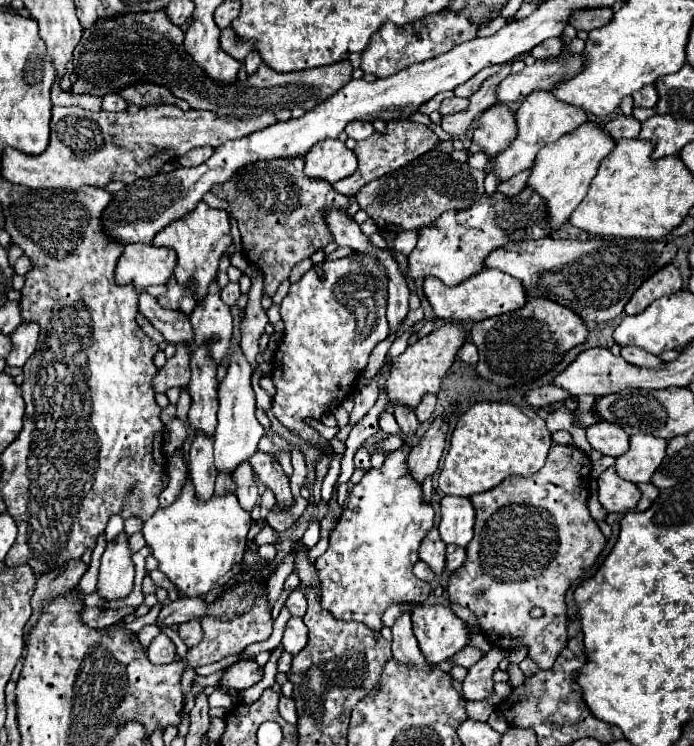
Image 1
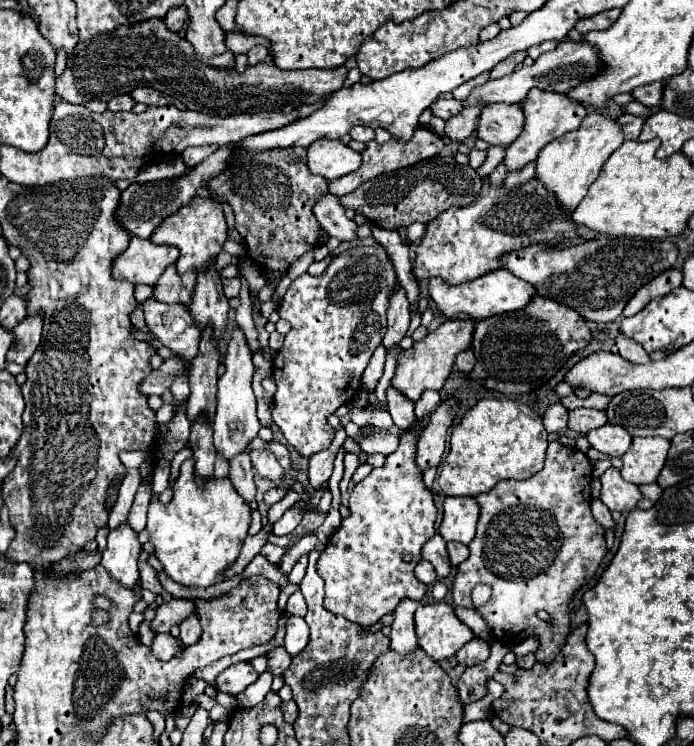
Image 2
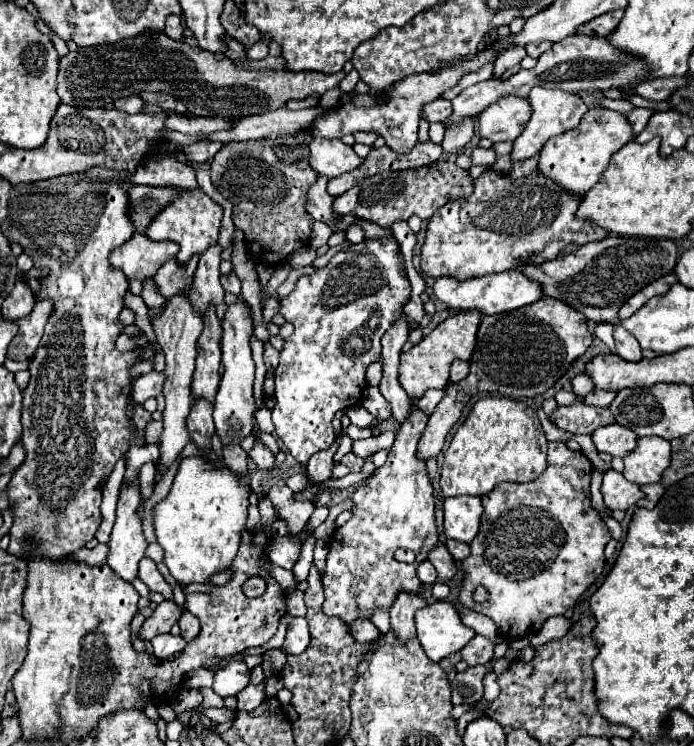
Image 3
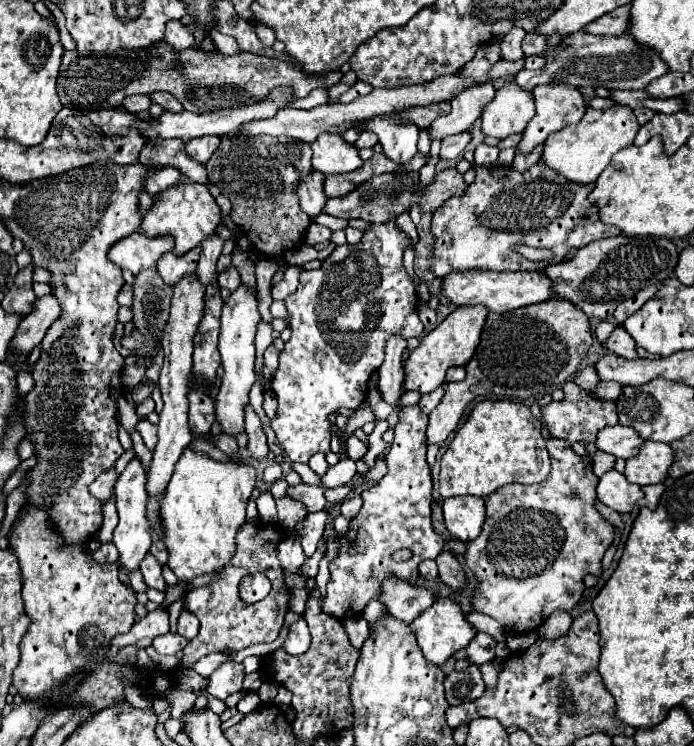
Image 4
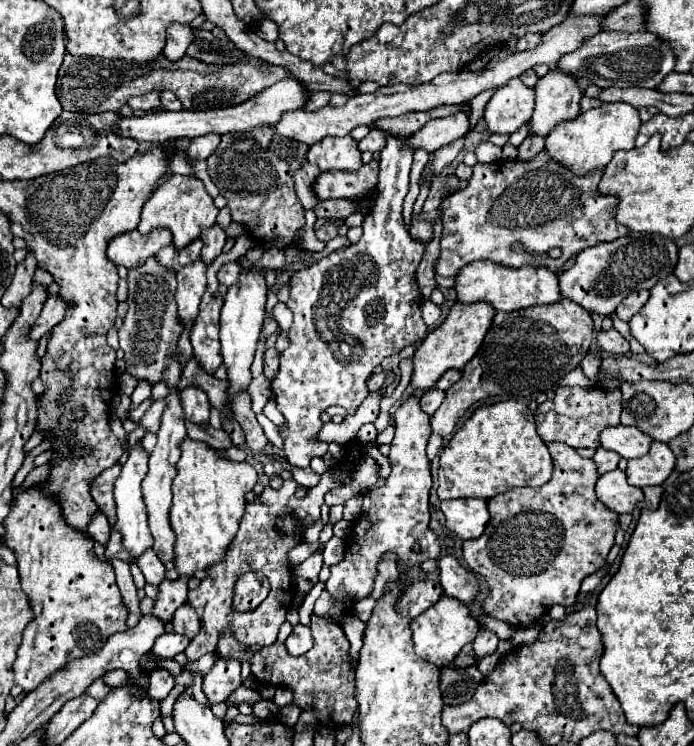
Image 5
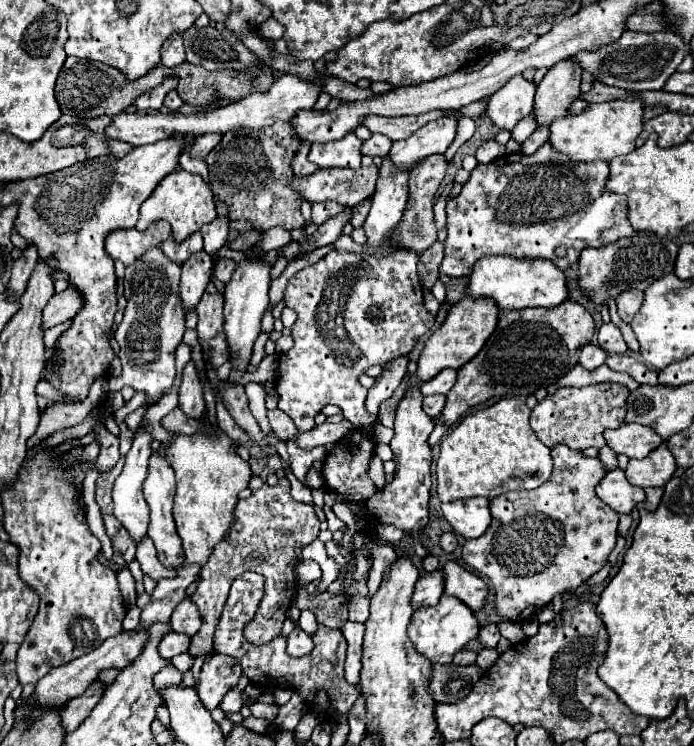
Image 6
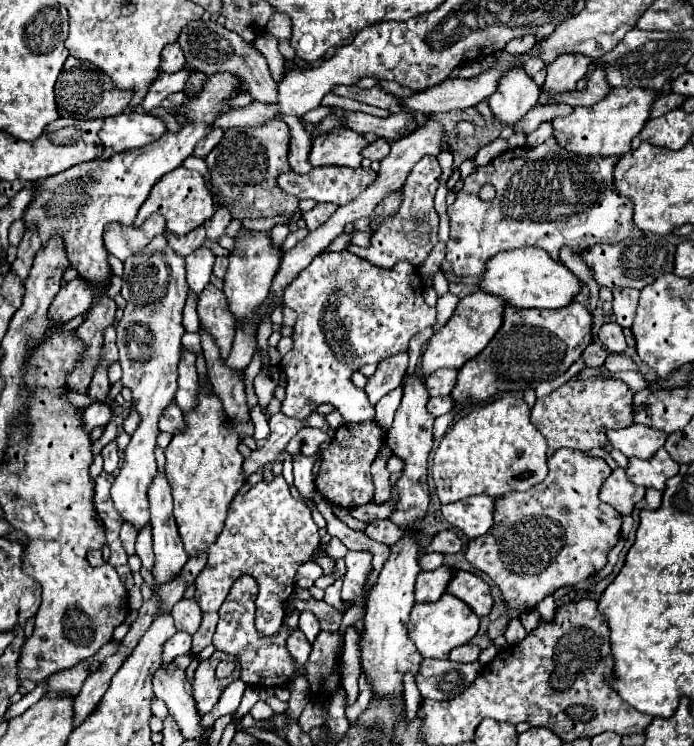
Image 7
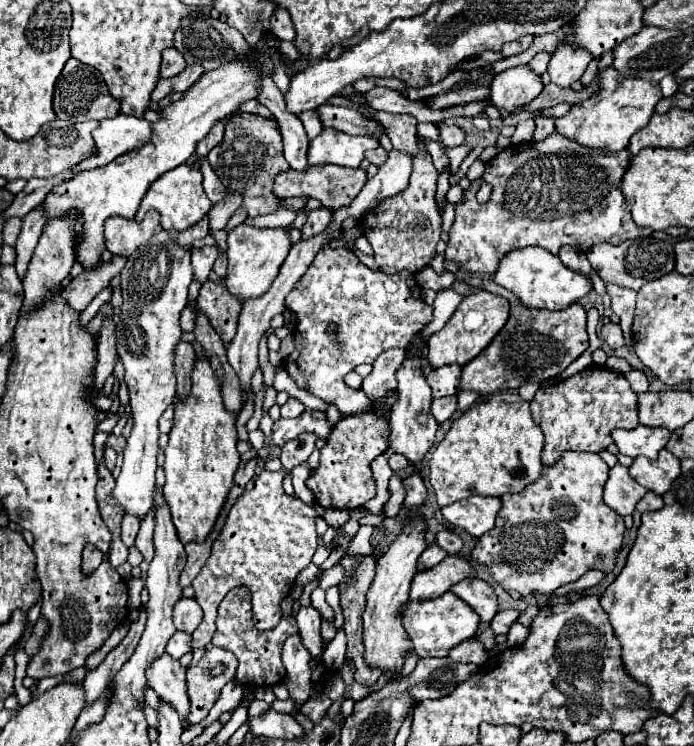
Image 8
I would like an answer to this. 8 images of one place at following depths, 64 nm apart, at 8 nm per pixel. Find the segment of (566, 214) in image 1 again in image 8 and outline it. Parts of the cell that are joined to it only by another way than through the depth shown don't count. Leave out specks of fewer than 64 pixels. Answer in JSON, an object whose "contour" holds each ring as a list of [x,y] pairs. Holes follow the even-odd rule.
{"contour":[[[612,66],[606,68],[600,76],[600,92],[576,106],[562,116],[556,118],[556,132],[564,138],[570,138],[586,148],[600,148],[600,150],[626,150],[632,134],[642,130],[654,114],[654,106],[662,98],[660,86],[648,80],[616,80],[616,72]]]}

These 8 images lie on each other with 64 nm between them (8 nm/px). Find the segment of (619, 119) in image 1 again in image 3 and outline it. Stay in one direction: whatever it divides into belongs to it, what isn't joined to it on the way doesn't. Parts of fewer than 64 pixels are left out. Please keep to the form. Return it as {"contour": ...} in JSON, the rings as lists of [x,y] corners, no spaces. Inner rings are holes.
{"contour":[[[634,108],[630,114],[626,114],[626,118],[634,130],[634,136],[638,136],[642,132],[642,128],[646,126],[650,116],[652,116],[652,110],[646,110],[646,108]]]}

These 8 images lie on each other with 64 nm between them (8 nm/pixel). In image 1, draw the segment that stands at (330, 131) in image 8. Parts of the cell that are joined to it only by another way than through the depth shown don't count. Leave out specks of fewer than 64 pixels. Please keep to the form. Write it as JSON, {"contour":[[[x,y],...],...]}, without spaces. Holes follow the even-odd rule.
{"contour":[[[324,140],[320,144],[314,144],[304,160],[306,176],[320,178],[330,184],[352,176],[358,168],[354,152],[348,150],[340,140]]]}

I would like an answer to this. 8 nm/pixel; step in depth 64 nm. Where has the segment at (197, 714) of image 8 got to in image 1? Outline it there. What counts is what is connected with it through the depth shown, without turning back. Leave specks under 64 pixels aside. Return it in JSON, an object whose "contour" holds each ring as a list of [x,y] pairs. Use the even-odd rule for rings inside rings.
{"contour":[[[240,660],[226,670],[220,684],[230,688],[230,690],[242,692],[242,690],[254,686],[256,682],[260,682],[262,676],[264,676],[262,666],[258,666],[254,660]]]}

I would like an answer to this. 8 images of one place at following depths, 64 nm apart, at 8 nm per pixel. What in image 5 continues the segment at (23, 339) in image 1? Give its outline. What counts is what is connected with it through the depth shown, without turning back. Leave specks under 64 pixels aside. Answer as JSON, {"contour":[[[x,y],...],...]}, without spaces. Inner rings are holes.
{"contour":[[[48,296],[36,324],[30,326],[28,338],[30,340],[40,340],[44,334],[48,334],[64,318],[64,312],[66,312],[64,300],[60,300],[60,296]]]}

